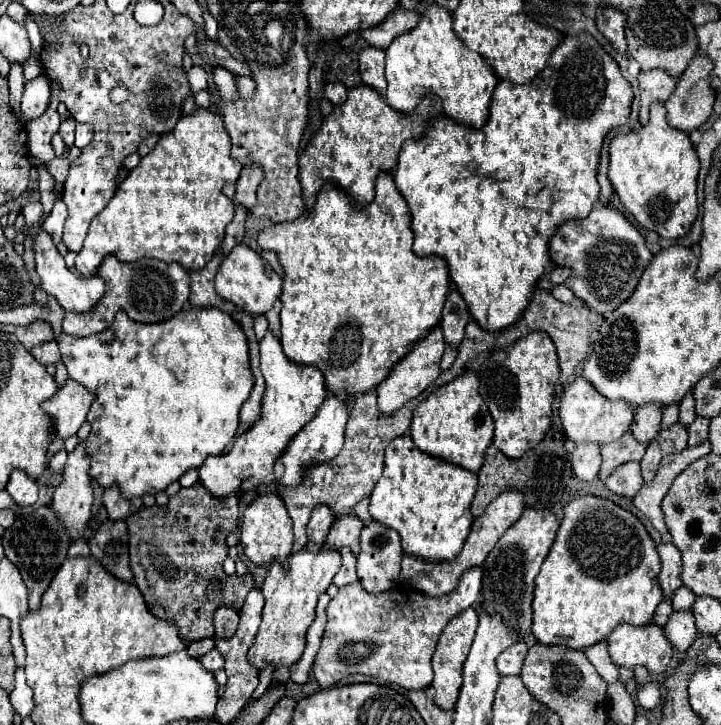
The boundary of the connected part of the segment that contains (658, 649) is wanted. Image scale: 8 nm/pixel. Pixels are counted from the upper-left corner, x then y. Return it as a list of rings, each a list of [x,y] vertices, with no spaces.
[[[655,624],[617,626],[609,634],[607,644],[615,666],[623,666],[629,670],[633,670],[635,666],[645,666],[653,676],[659,676],[667,670],[673,654],[663,628]]]

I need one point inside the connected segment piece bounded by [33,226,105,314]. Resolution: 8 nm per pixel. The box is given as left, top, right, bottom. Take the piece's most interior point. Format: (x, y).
(76, 294)

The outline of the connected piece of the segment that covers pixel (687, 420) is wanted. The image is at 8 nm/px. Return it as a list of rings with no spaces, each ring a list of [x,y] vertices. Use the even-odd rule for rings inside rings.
[[[687,394],[679,404],[679,424],[689,426],[695,420],[695,398]]]

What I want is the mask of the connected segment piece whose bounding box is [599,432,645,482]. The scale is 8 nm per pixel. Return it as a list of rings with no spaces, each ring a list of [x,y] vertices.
[[[629,432],[623,434],[617,442],[609,442],[605,446],[601,446],[601,456],[603,456],[603,464],[601,464],[601,472],[599,472],[599,480],[605,482],[605,478],[621,464],[631,462],[631,460],[641,460],[645,454],[645,446],[639,444]]]

